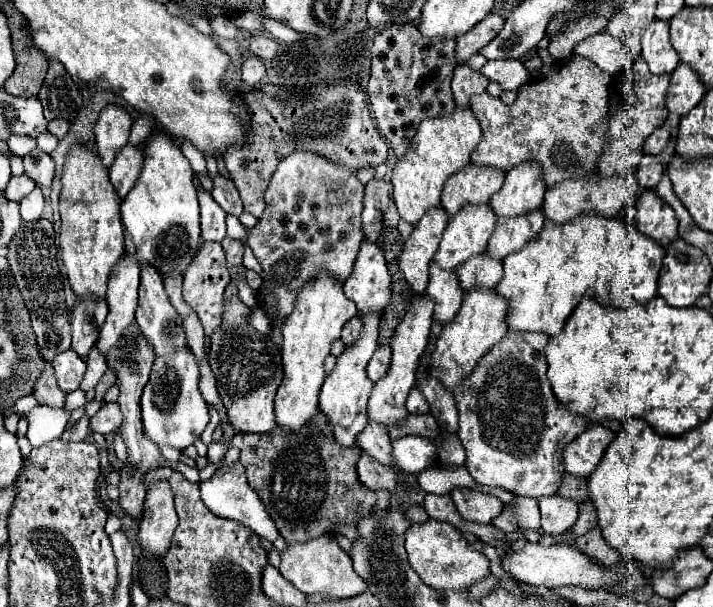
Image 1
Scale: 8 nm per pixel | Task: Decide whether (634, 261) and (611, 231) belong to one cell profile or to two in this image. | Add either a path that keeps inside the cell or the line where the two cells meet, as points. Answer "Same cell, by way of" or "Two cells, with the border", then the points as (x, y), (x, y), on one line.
Same cell, by way of (618, 259)

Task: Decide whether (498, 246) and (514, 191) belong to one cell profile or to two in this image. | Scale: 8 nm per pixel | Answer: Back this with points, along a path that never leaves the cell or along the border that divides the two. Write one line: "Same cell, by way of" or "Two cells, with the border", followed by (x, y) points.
Two cells, with the border (497, 217), (509, 218), (519, 216), (523, 213), (530, 213), (530, 210), (535, 210), (542, 207)

